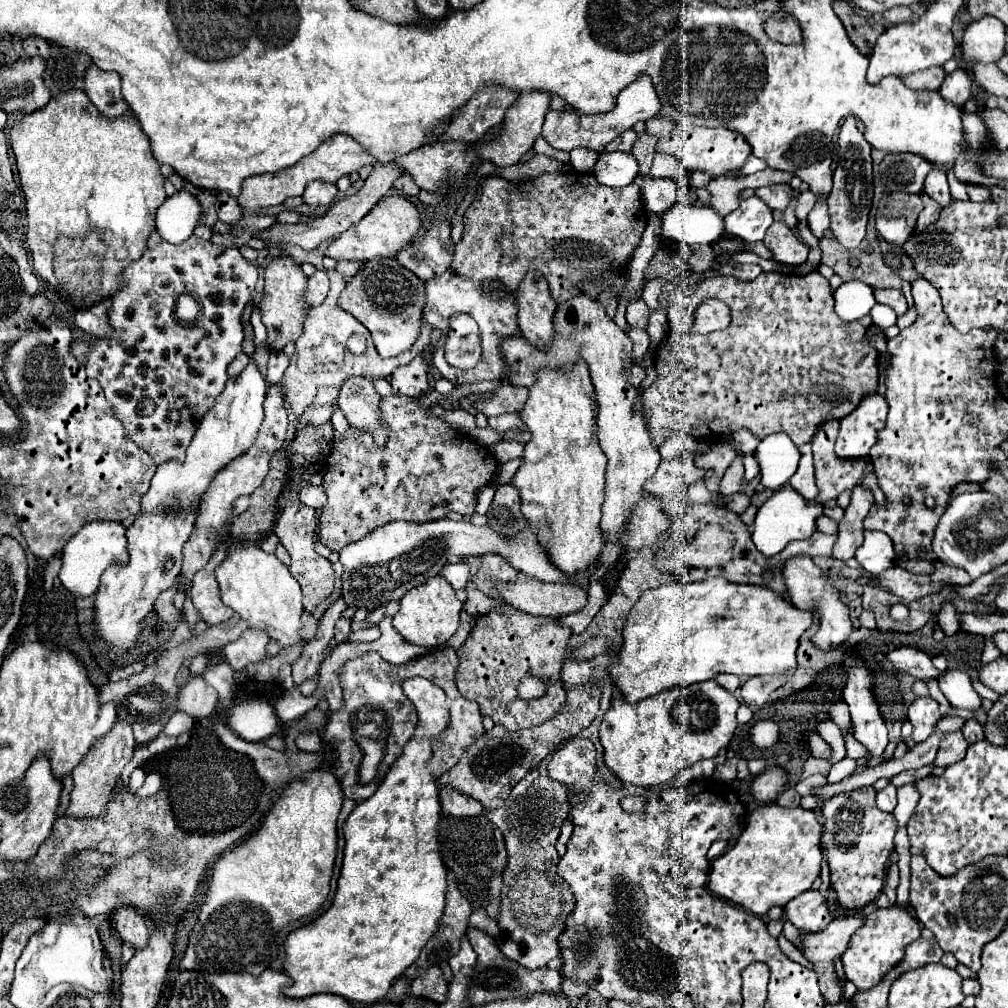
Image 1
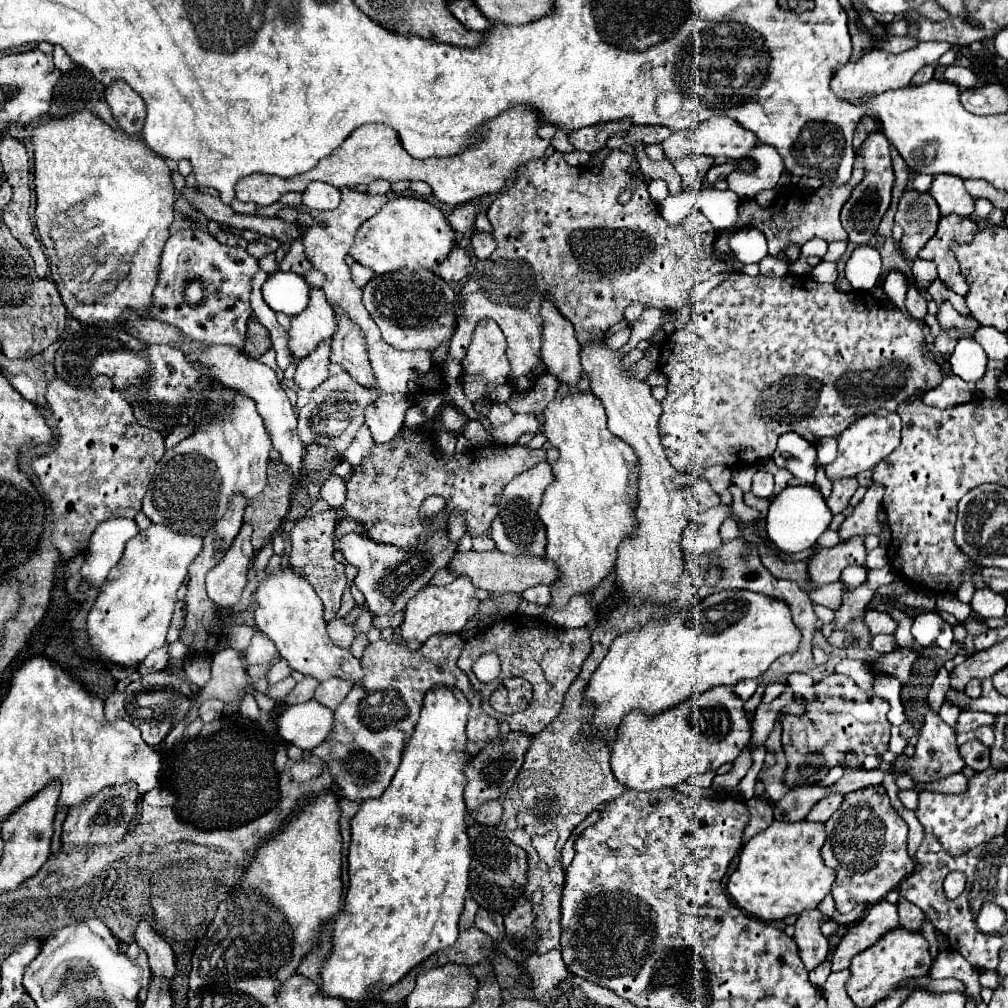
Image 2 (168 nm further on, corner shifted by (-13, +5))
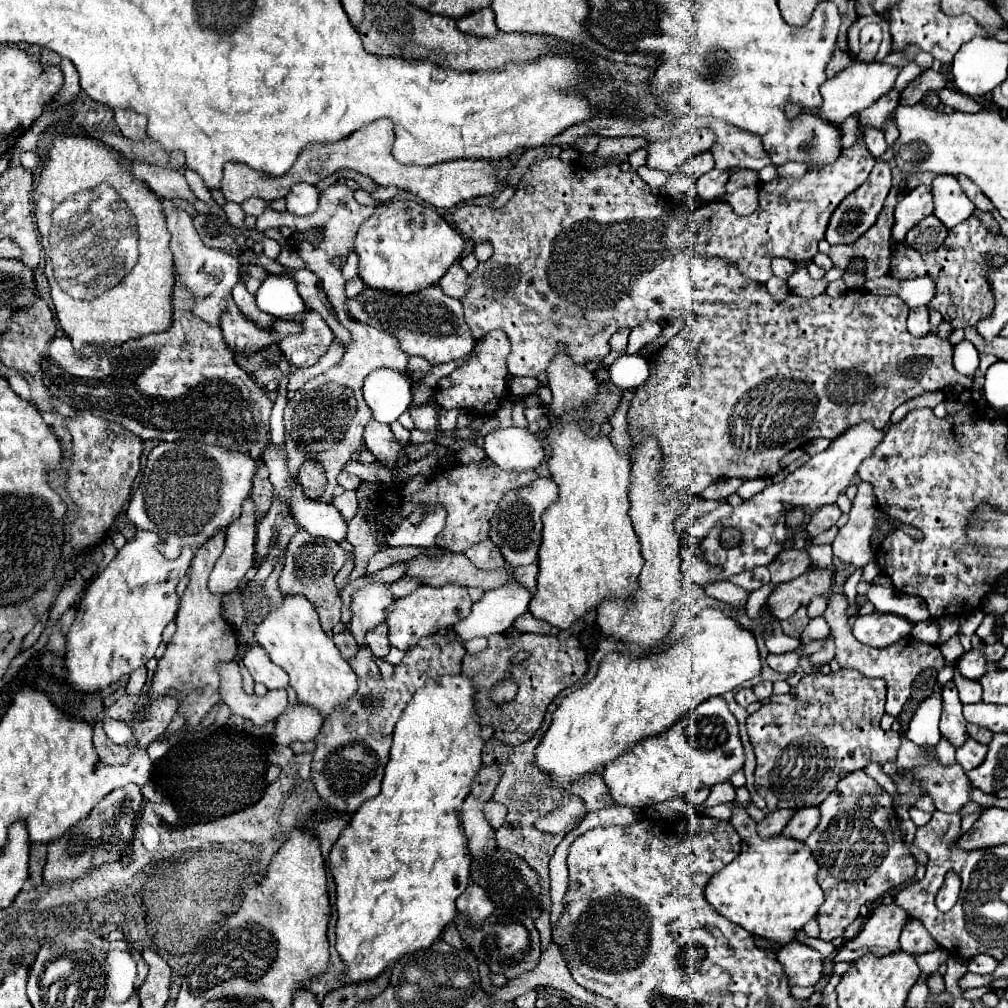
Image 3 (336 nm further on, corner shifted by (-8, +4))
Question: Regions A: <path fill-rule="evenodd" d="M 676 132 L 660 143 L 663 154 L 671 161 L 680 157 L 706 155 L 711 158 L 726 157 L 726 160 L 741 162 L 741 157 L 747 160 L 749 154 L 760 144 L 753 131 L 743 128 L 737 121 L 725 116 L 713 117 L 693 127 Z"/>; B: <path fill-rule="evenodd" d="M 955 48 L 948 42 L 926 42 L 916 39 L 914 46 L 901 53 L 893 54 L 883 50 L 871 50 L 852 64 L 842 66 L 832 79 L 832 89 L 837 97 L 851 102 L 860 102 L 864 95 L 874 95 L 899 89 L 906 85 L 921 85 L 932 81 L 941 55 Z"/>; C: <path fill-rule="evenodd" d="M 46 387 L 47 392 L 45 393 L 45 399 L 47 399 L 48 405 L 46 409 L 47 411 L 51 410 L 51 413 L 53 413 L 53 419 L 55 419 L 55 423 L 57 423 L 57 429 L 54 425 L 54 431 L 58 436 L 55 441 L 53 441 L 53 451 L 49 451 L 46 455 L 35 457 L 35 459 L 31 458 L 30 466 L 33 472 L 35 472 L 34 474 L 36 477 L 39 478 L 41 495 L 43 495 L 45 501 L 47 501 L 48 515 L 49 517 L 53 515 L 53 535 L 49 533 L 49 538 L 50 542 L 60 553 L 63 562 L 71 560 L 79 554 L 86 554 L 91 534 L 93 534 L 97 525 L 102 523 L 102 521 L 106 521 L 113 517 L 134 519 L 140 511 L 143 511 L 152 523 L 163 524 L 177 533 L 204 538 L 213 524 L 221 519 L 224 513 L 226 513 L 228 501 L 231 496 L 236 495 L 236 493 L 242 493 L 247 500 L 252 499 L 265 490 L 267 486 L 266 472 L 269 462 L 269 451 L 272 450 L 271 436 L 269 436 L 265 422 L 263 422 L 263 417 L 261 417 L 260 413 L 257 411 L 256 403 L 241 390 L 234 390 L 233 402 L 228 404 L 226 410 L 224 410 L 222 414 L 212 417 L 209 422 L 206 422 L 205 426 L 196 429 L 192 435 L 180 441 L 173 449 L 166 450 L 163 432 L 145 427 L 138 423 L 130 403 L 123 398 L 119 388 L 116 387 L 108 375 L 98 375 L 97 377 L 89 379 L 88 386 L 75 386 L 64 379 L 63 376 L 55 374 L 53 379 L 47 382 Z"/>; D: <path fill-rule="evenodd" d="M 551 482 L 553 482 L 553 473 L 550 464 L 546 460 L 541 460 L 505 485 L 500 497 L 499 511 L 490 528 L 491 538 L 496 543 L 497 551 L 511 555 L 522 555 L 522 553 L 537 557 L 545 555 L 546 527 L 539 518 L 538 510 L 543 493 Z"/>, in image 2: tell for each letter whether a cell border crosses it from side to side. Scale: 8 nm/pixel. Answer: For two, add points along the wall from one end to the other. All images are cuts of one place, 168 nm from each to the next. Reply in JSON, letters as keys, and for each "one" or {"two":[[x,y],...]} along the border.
{"A":"one","B":{"two":[[935,65],[924,65],[911,78],[911,83]]},"C":{"two":[[165,449],[147,485],[146,492],[142,498],[141,510]]},"D":"one"}

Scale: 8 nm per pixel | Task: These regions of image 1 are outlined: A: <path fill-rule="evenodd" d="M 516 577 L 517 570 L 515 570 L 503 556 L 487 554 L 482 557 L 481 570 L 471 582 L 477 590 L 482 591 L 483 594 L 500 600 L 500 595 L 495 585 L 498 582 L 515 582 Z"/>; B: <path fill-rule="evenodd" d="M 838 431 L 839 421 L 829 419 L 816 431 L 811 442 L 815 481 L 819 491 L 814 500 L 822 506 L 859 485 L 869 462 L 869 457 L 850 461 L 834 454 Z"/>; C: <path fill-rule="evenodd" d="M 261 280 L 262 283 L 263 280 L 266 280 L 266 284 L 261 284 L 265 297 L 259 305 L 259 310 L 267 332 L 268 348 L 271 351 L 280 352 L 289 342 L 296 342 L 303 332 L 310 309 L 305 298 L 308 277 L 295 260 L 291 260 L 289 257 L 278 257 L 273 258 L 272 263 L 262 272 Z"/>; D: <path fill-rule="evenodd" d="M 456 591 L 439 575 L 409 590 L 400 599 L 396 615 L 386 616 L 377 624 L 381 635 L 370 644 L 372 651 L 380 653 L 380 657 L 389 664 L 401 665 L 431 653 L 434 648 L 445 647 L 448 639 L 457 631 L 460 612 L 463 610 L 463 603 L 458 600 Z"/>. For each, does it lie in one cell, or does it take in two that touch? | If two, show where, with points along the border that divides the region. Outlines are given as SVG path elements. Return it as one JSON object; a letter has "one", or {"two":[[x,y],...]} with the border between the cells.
{"A":"one","B":"one","C":"one","D":{"two":[[393,617],[393,627],[408,641],[415,645],[431,646],[433,648]]}}

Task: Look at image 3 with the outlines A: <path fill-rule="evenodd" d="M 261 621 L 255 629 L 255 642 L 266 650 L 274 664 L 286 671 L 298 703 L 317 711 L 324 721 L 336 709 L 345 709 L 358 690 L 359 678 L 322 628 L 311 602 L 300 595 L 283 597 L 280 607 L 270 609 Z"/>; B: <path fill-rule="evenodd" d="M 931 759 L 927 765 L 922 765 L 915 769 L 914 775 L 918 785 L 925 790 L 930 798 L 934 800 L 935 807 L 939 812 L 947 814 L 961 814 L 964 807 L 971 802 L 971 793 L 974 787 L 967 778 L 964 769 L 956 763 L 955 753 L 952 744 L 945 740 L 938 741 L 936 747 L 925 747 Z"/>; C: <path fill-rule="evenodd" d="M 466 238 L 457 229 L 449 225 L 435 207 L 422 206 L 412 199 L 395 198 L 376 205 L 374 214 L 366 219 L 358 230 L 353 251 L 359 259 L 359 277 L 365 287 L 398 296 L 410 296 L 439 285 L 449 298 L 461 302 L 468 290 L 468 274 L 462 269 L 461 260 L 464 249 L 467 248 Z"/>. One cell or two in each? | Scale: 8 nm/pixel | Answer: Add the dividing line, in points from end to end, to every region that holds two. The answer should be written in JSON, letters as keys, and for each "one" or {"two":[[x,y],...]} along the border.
{"A":"one","B":{"two":[[935,747],[934,754],[945,765],[955,763]]},"C":{"two":[[458,262],[456,261],[439,278],[439,284]]}}

